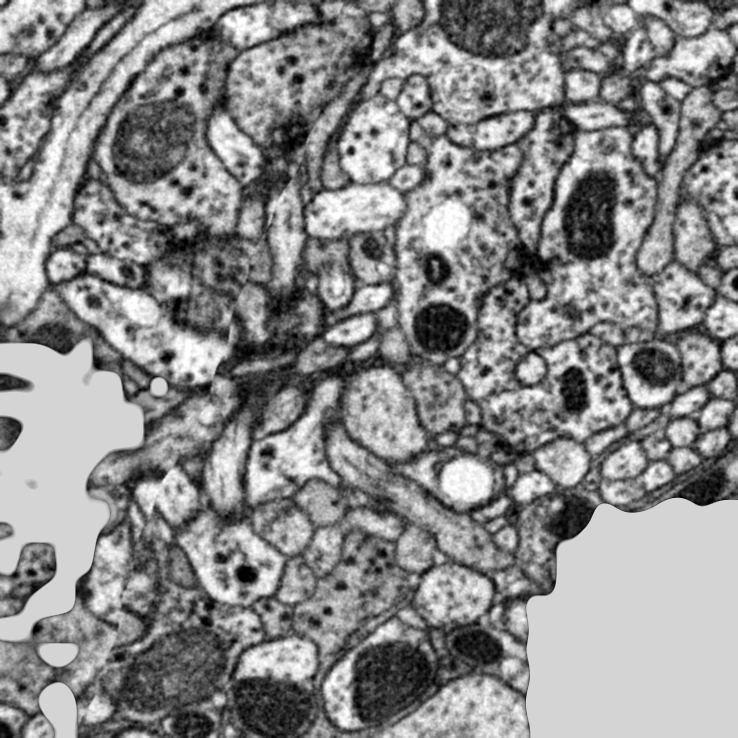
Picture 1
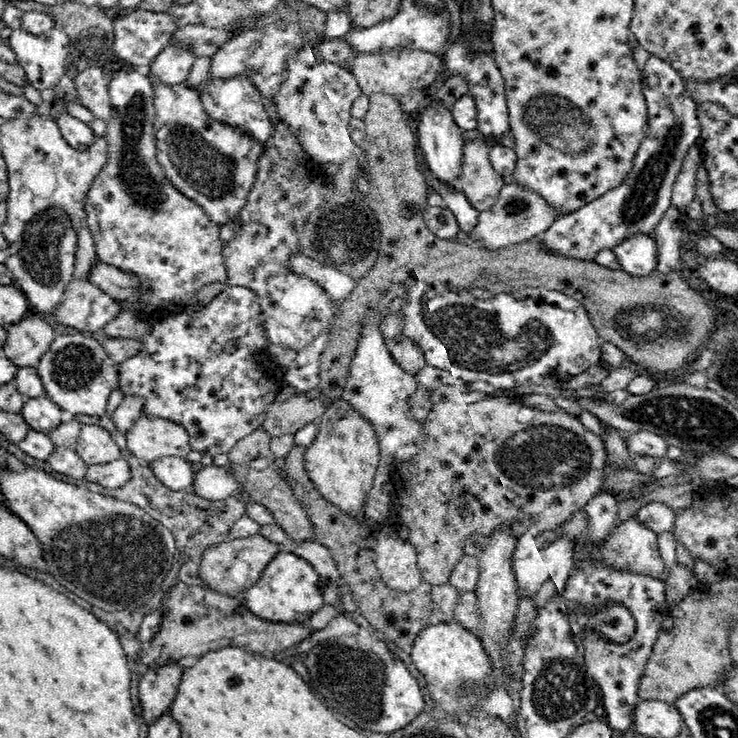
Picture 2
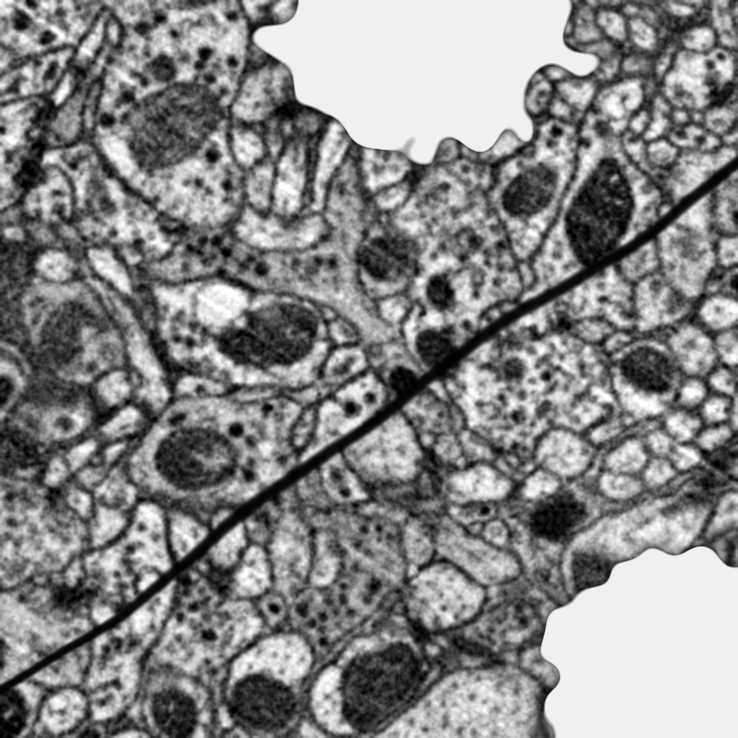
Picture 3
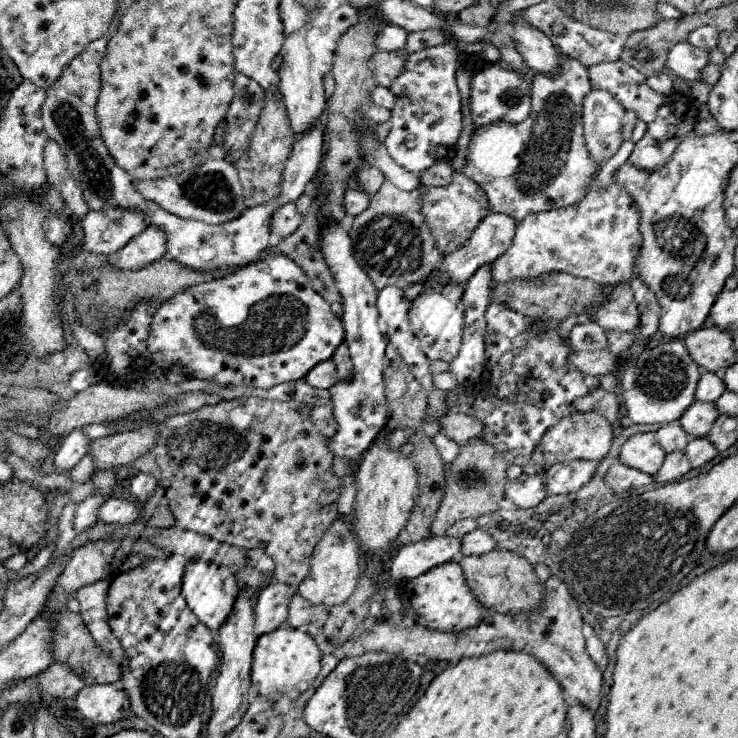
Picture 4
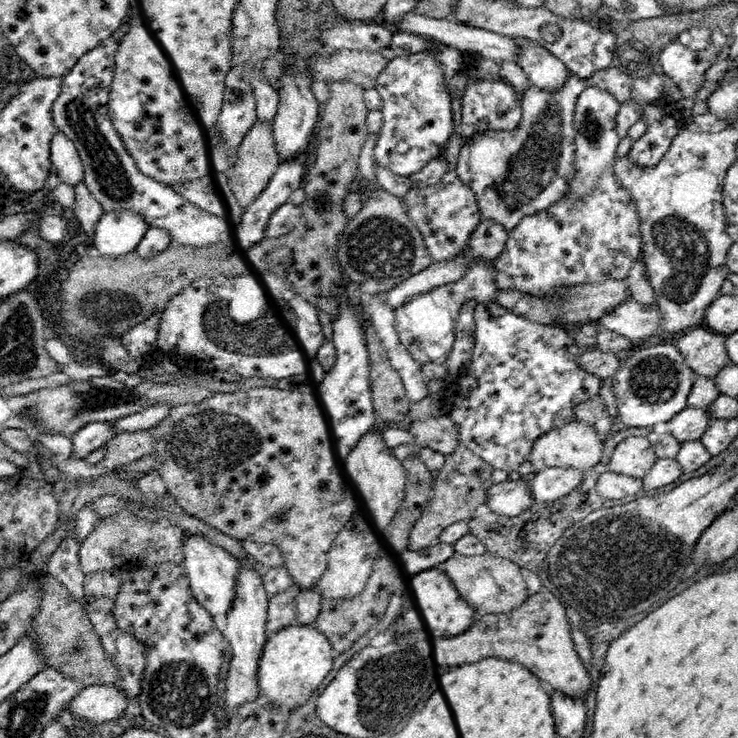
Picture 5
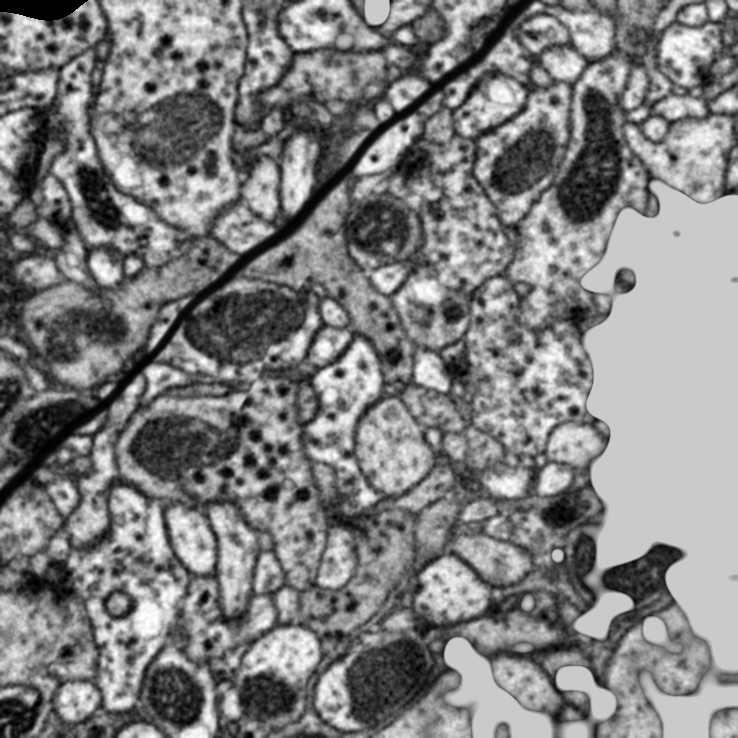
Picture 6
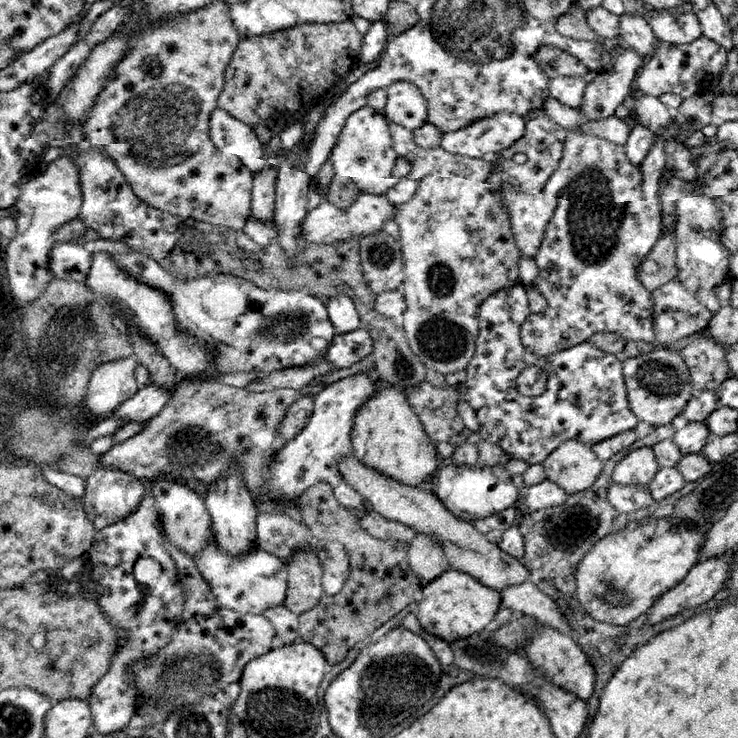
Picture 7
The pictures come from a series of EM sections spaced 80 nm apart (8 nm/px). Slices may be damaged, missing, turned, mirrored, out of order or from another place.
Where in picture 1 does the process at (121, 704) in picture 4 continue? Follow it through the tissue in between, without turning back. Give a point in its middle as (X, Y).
(48, 735)

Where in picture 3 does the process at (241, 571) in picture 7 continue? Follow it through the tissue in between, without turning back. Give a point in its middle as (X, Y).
(254, 576)

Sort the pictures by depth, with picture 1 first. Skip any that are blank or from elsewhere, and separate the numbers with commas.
1, 7, 3, 6, 2, 5, 4

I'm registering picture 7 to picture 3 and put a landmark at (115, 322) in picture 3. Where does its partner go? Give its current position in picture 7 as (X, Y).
(119, 318)

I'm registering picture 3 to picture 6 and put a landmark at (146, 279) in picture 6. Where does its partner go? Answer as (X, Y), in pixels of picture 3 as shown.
(147, 269)

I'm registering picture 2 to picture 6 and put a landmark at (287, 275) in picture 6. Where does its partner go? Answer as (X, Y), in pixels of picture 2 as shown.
(437, 290)

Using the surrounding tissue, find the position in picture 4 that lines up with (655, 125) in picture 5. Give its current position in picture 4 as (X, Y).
(660, 123)

